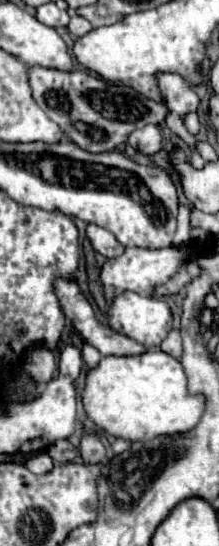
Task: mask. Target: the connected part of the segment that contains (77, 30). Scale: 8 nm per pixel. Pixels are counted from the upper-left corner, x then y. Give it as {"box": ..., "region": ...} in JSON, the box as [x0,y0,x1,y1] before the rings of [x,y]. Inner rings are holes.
{"box":[67,17,93,37],"region":[[[73,17],[71,19],[71,23],[67,25],[67,29],[69,29],[69,33],[73,35],[73,37],[83,37],[85,33],[89,33],[91,29],[93,29],[93,25],[85,19],[85,17]]]}

